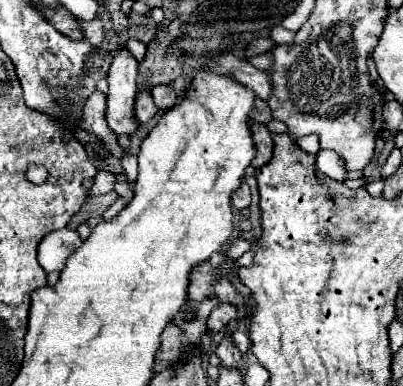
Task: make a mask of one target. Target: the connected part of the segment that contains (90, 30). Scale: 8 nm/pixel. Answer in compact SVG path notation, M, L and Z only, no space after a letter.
M100 18L92 20L92 22L80 22L82 30L84 30L84 36L88 42L92 42L94 46L100 46L100 42L104 40L104 30L102 30L102 22Z

